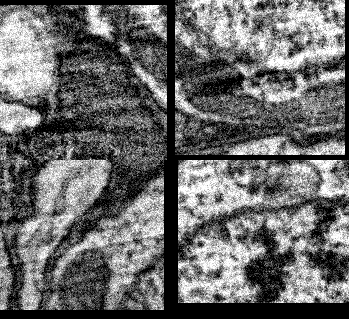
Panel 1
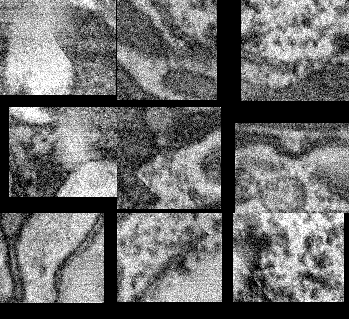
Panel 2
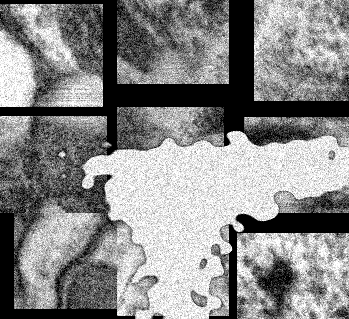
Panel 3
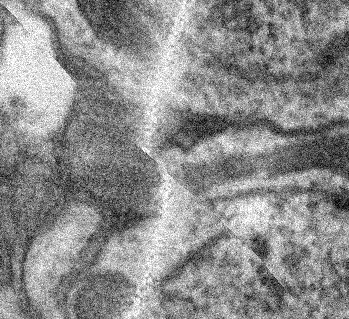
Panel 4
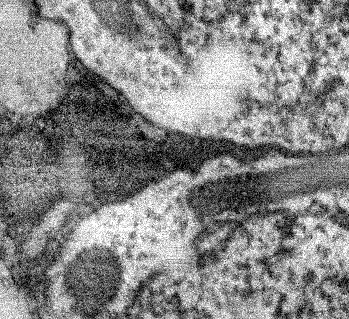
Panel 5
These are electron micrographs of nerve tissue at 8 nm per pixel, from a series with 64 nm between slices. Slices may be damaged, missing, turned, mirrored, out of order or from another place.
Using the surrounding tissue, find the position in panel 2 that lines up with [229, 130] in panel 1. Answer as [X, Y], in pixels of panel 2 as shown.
[211, 115]

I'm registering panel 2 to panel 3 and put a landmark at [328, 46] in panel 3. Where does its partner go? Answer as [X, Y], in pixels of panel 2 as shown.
[291, 42]

